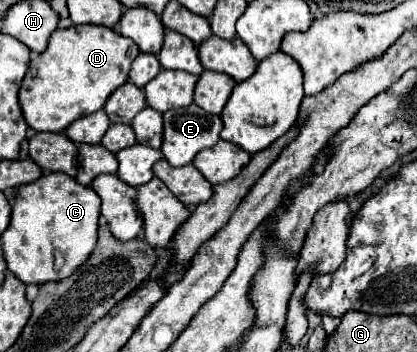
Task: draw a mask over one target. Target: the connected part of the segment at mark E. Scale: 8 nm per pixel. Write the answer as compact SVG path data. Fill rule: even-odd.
M197 104L177 108L177 110L169 110L169 112L163 114L163 120L165 120L165 132L163 132L161 152L171 166L191 164L191 160L197 156L197 152L201 152L205 148L211 148L219 142L219 132L223 128L221 116L209 114L203 108L199 108Z

